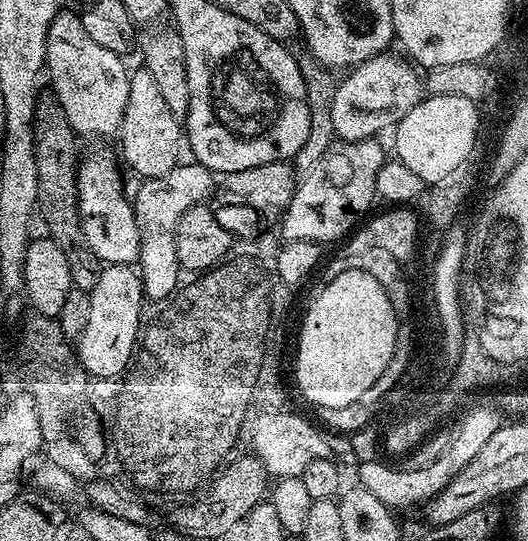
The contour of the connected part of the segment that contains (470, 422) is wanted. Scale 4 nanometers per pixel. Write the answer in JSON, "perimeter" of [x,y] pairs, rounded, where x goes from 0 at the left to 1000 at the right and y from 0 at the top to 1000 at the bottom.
{"perimeter":[[[909,747],[903,754],[894,754],[871,776],[871,786],[864,791],[864,800],[856,806],[856,815],[833,835],[828,850],[818,850],[811,865],[741,865],[735,858],[725,858],[725,848],[714,847],[708,852],[697,852],[682,858],[680,900],[701,906],[716,928],[723,928],[731,937],[741,939],[744,948],[759,950],[771,939],[788,939],[809,933],[813,924],[822,922],[875,869],[875,861],[890,861],[898,847],[905,847],[905,832],[920,824],[920,817],[939,797],[945,795],[951,782],[951,763],[947,756],[930,747]]]}

